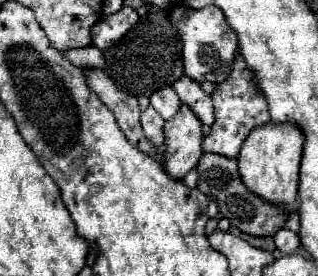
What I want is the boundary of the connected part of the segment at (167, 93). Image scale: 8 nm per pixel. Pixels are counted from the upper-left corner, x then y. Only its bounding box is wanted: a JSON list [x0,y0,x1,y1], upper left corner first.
[151,87,181,119]

